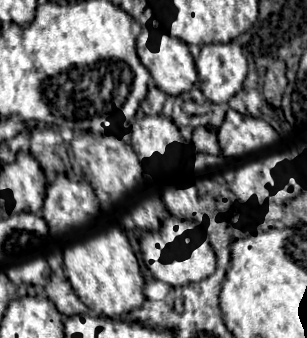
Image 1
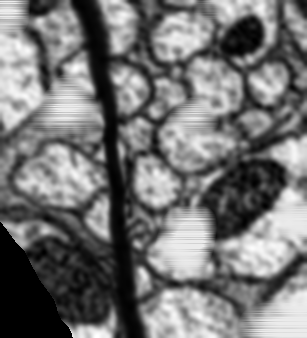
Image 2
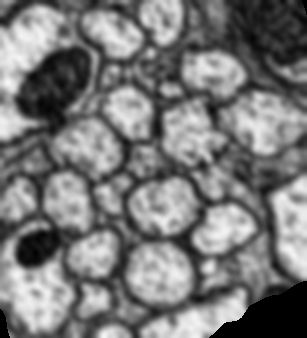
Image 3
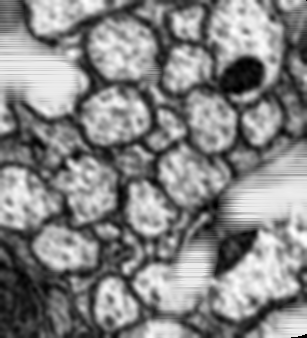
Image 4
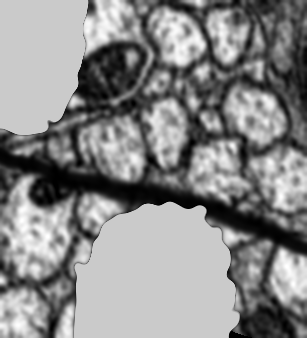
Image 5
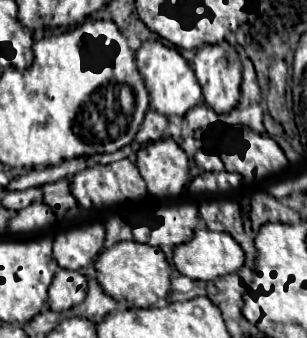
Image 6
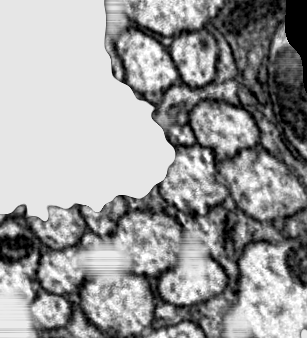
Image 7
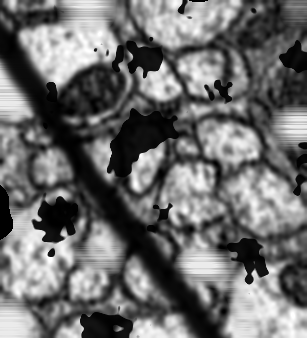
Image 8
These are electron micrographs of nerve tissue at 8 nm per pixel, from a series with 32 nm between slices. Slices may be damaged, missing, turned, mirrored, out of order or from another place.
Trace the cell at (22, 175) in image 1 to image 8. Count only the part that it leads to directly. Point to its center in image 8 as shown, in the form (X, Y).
(57, 165)

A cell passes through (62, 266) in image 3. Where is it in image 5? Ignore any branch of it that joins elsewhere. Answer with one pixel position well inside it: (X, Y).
(36, 228)

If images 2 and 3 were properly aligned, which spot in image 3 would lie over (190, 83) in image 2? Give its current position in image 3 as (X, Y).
(90, 206)

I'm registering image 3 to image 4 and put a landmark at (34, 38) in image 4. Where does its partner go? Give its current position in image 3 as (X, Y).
(247, 282)

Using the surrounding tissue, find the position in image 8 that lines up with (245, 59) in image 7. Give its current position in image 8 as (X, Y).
(262, 72)

